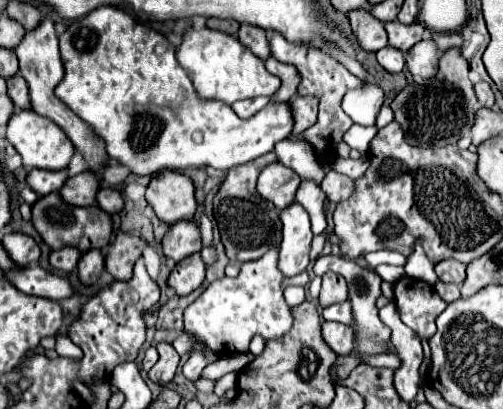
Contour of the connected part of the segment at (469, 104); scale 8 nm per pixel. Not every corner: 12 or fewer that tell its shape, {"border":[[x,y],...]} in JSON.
{"border":[[449,48],[439,72],[391,102],[411,146],[441,148],[473,124],[469,62]]}

